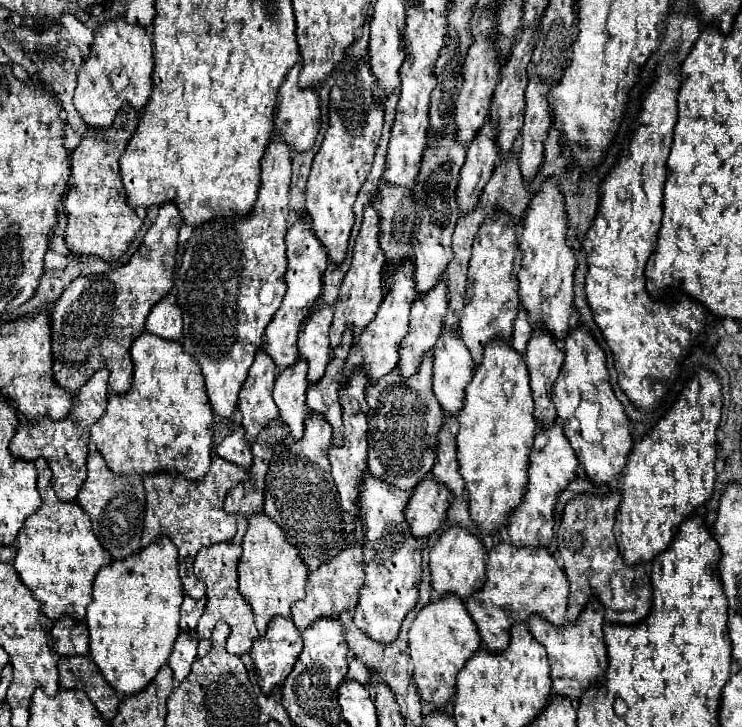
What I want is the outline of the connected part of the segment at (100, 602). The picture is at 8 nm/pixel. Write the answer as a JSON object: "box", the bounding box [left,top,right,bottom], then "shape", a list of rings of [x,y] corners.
{"box":[86,536,184,694],"shape":[[[166,536],[98,570],[92,602],[86,610],[90,656],[118,694],[140,692],[150,684],[160,666],[168,662],[180,632],[178,620],[182,600],[184,590],[178,574],[178,548],[172,540],[166,540]]]}

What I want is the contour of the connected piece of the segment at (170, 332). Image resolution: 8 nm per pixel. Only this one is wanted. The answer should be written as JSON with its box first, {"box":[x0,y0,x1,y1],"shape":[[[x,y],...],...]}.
{"box":[146,294,182,340],"shape":[[[166,294],[158,304],[154,304],[146,318],[146,330],[168,340],[178,340],[182,336],[182,312],[174,294]]]}

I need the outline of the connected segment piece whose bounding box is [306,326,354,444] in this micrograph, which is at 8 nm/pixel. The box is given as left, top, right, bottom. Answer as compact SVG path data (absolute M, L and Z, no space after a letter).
M348 326L342 336L342 342L332 352L332 358L326 366L324 376L318 382L310 384L306 390L308 408L314 412L322 412L326 416L326 420L332 424L332 430L334 430L332 444L342 444L342 436L344 436L342 408L338 402L338 384L340 384L342 368L344 368L352 342L354 342L354 330Z

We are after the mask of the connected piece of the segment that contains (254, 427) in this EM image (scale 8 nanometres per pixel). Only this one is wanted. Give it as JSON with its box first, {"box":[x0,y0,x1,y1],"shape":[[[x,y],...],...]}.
{"box":[238,346,278,442],"shape":[[[262,346],[256,352],[254,364],[248,372],[248,378],[238,394],[238,408],[242,412],[242,426],[246,438],[254,442],[258,432],[278,416],[278,408],[272,400],[272,386],[276,376],[276,364]]]}

